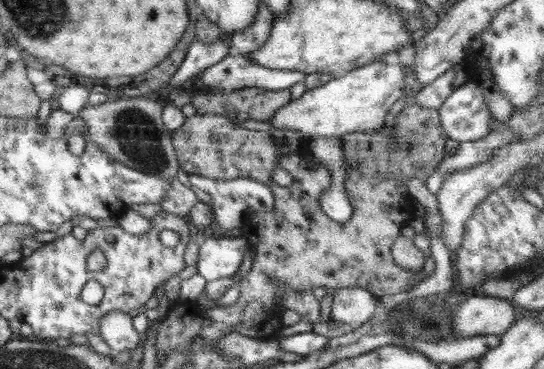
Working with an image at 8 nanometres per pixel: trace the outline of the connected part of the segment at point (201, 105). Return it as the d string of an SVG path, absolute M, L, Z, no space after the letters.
M240 89L229 93L196 94L191 97L197 115L216 114L240 125L244 121L270 121L291 100L290 89Z

